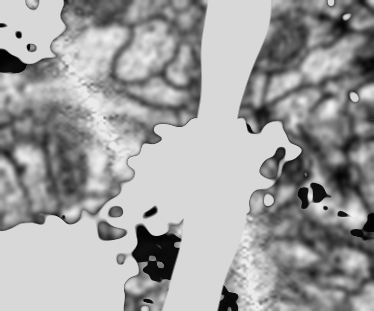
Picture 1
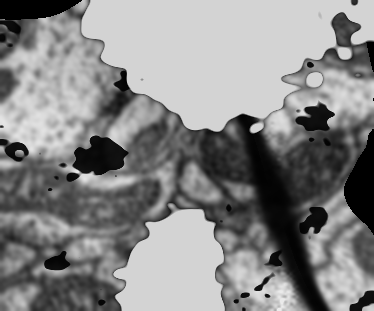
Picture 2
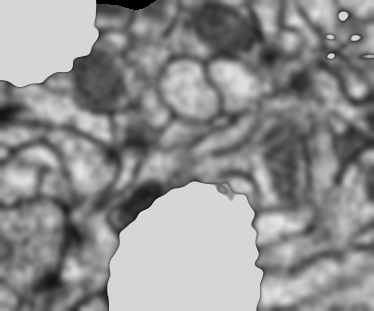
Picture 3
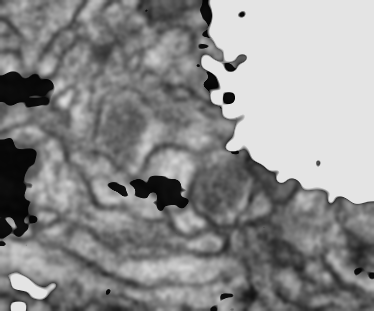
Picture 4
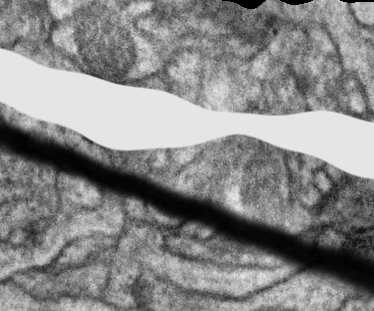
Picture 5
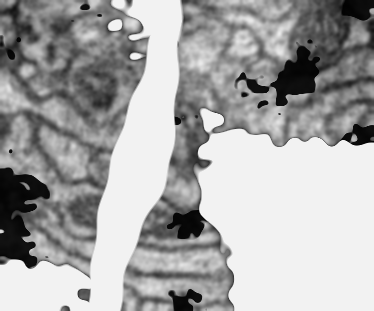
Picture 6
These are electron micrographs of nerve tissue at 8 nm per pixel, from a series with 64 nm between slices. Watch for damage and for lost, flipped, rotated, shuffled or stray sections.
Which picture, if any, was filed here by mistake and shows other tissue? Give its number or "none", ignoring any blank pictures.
2

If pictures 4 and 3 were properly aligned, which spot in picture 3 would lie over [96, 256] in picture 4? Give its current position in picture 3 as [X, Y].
[312, 282]

